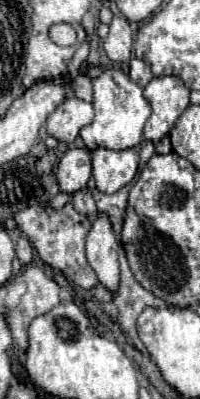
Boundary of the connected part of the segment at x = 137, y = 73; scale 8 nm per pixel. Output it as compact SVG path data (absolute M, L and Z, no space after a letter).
M131 59L131 61L129 61L129 67L131 67L131 71L129 71L131 81L139 83L139 87L145 87L145 85L153 79L153 73L151 73L151 69L149 69L149 65L147 65L145 61L141 61L141 59Z

